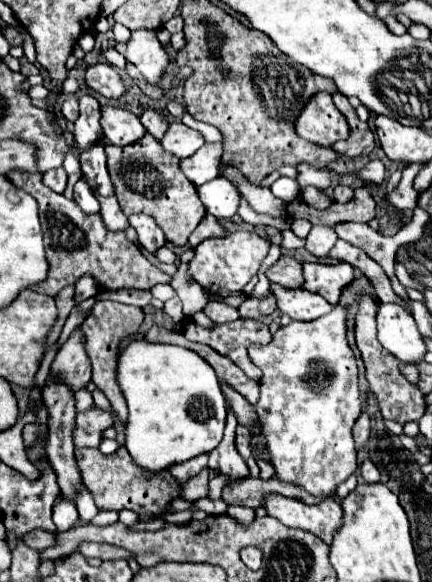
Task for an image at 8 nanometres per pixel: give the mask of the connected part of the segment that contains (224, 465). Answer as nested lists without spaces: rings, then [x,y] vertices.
[[[227,409],[225,435],[223,435],[221,443],[217,445],[217,449],[213,449],[209,453],[209,467],[219,473],[229,475],[231,481],[237,481],[237,479],[249,475],[245,459],[235,449],[235,427],[237,427],[237,417],[233,417],[233,411]]]

